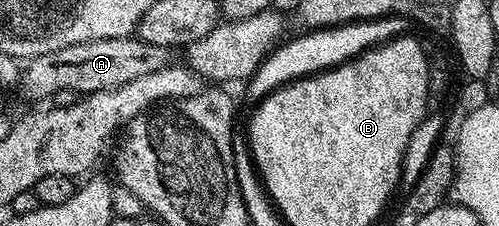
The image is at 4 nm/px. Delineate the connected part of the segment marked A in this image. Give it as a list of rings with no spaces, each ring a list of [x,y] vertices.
[[[127,35],[87,41],[28,60],[19,83],[37,99],[57,95],[60,91],[78,91],[76,94],[84,97],[92,91],[115,91],[127,85],[127,81],[135,81],[135,77],[143,77],[168,67],[171,63],[169,55],[170,48],[147,44],[137,37]]]

